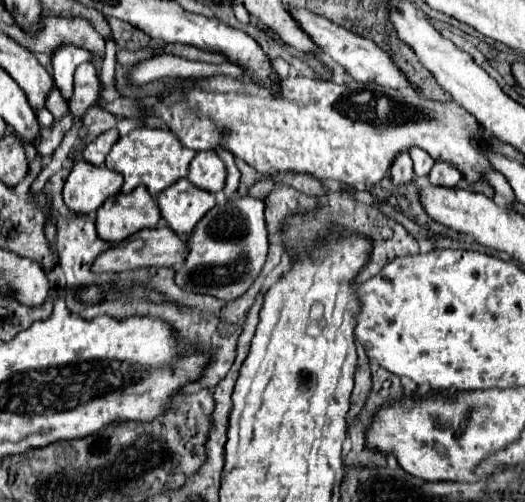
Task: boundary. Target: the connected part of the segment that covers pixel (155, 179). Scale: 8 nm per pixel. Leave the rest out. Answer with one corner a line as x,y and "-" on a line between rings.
135,128
129,134
121,136
115,146
111,148
109,156
107,156
107,166
115,172
119,172
125,178
125,184
121,188
121,192
129,194
133,192
137,186
145,184
147,190
151,192
151,196
155,198
161,190
169,188
171,184
175,184
177,180
185,178
189,172
189,164
193,160
197,152
187,150
177,136
171,130
165,128

